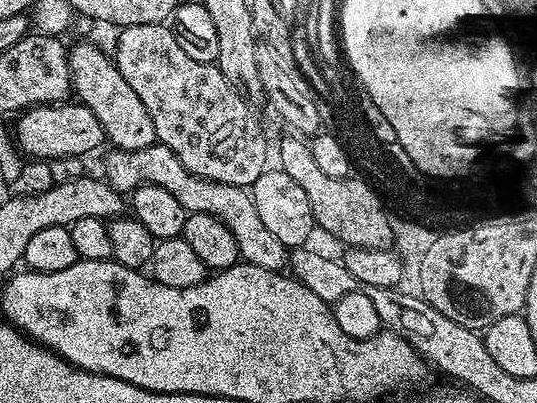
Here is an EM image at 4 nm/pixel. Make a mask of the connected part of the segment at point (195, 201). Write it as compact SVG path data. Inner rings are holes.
M157 141L148 149L114 149L109 153L111 155L106 159L104 178L118 191L129 193L142 183L151 183L160 189L168 189L168 193L172 193L172 197L176 197L176 201L184 205L186 212L212 214L223 222L235 237L241 262L251 263L269 271L282 271L287 266L288 248L264 226L264 221L260 221L260 213L256 213L254 198L250 196L247 188L224 185L220 181L208 181L193 175L191 171L184 169L184 165L180 165L180 157L176 157L172 149Z

